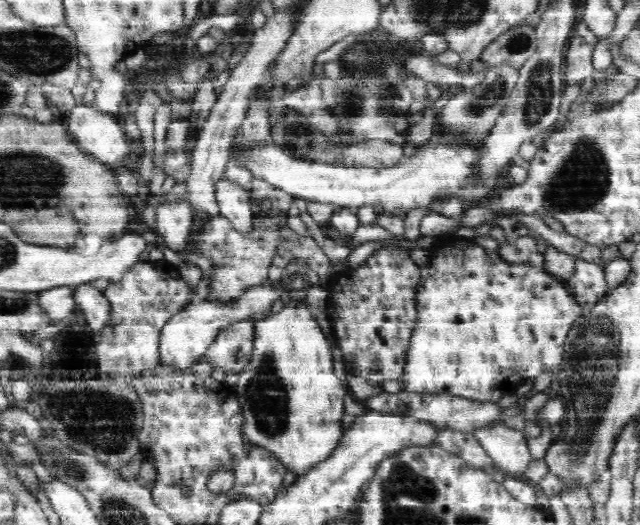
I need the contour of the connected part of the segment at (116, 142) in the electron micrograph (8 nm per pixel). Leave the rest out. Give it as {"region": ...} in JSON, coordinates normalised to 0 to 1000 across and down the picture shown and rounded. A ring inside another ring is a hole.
{"region":[[[119,198],[106,223],[106,246],[131,288],[144,291],[164,314],[184,314],[206,288],[213,291],[183,225],[147,200]]]}

